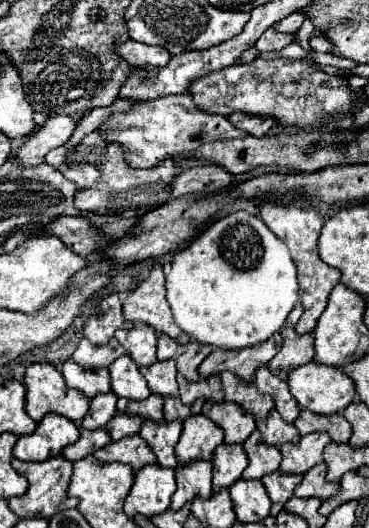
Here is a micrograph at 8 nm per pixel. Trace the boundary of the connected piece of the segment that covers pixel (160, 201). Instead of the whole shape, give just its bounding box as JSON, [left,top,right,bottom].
[74,143,178,217]

